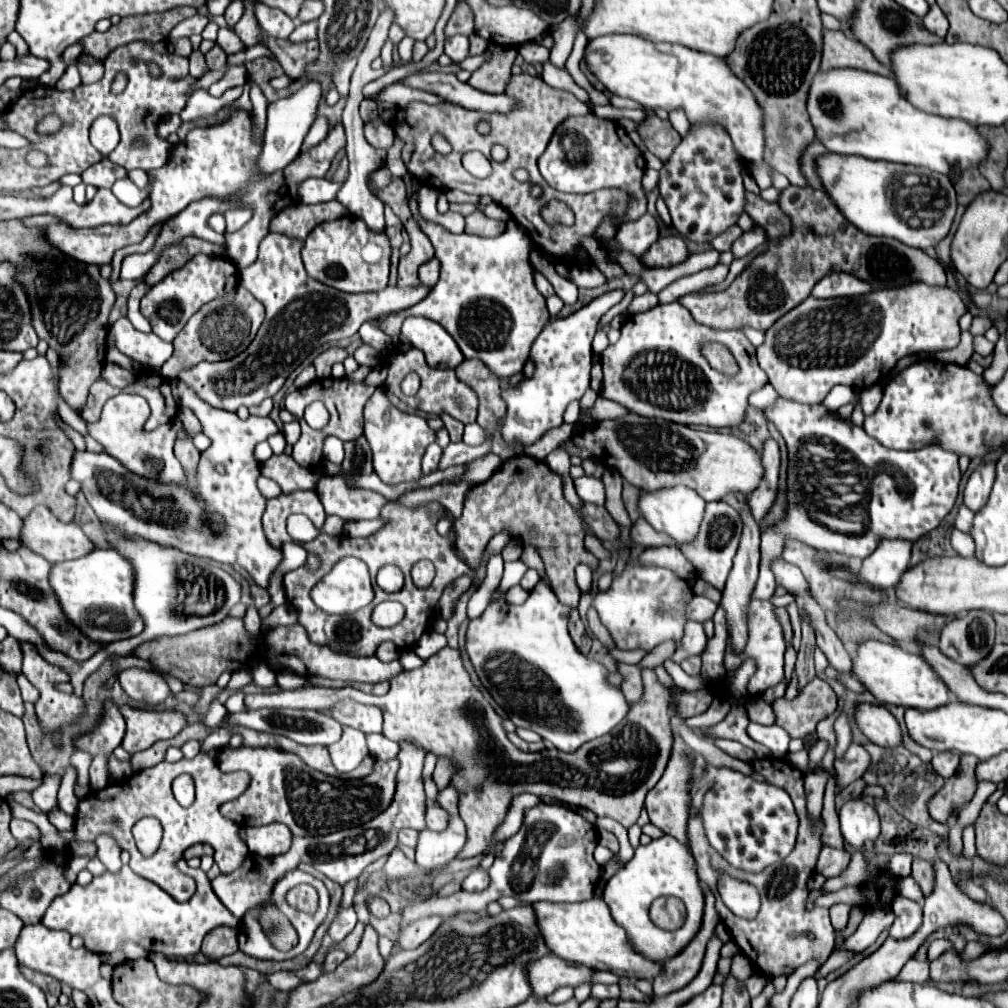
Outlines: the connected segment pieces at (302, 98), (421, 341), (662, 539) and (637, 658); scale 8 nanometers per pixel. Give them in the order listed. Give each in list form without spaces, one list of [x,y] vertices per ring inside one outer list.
[[[308,83],[298,93],[294,93],[292,97],[280,99],[280,101],[268,105],[268,127],[266,127],[268,131],[266,131],[266,135],[278,135],[278,139],[276,137],[266,137],[264,139],[262,153],[258,155],[258,161],[256,161],[256,169],[262,175],[272,175],[276,171],[282,171],[284,167],[288,167],[300,155],[302,139],[306,137],[310,125],[314,123],[314,113],[316,113],[318,99],[320,99],[318,83]]]
[[[406,317],[402,323],[402,335],[418,347],[430,367],[454,369],[464,361],[462,351],[448,331],[432,319],[426,317]]]
[[[638,519],[632,527],[632,541],[640,543],[640,545],[648,545],[648,547],[658,547],[658,545],[668,545],[674,543],[670,537],[666,537],[664,533],[654,531],[646,519]]]
[[[612,649],[610,651],[612,655],[614,655],[614,659],[616,661],[624,661],[624,663],[632,663],[632,665],[636,665],[636,663],[640,663],[646,655],[648,655],[648,651],[644,651],[644,649],[634,649],[634,651],[622,651],[622,649]]]

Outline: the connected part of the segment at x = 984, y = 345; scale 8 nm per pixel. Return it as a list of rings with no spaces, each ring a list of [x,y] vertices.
[[[983,335],[974,336],[974,351],[978,354],[986,357],[993,352],[994,346]]]

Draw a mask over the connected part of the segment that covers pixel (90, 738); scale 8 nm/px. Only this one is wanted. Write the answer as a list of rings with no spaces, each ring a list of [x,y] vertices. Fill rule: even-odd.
[[[106,703],[104,717],[98,729],[92,733],[80,737],[76,745],[92,755],[90,763],[90,787],[92,791],[100,791],[108,785],[108,773],[106,773],[106,759],[108,755],[122,743],[126,725],[122,719],[122,713],[114,703]]]

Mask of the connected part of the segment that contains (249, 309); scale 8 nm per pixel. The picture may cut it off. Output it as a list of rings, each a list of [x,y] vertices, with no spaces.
[[[238,287],[236,291],[206,303],[198,313],[192,315],[192,319],[174,339],[174,355],[162,365],[162,377],[172,381],[178,371],[190,369],[192,365],[198,365],[202,361],[224,361],[236,357],[252,343],[262,321],[264,321],[262,303],[244,287]]]

